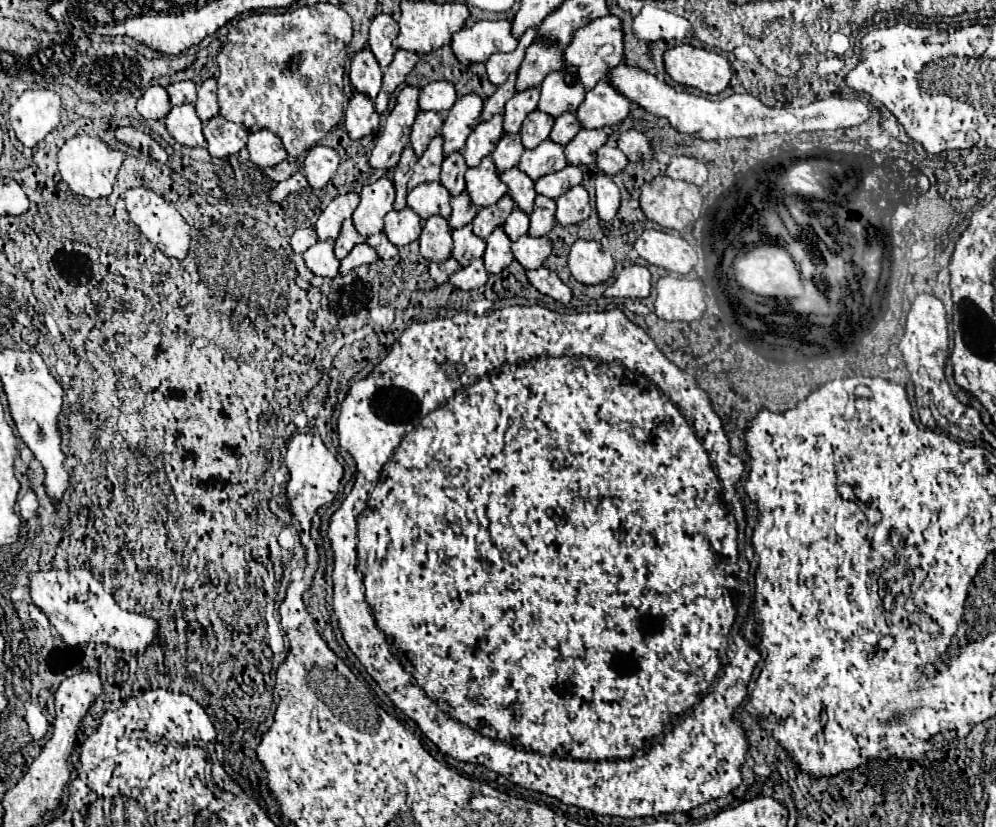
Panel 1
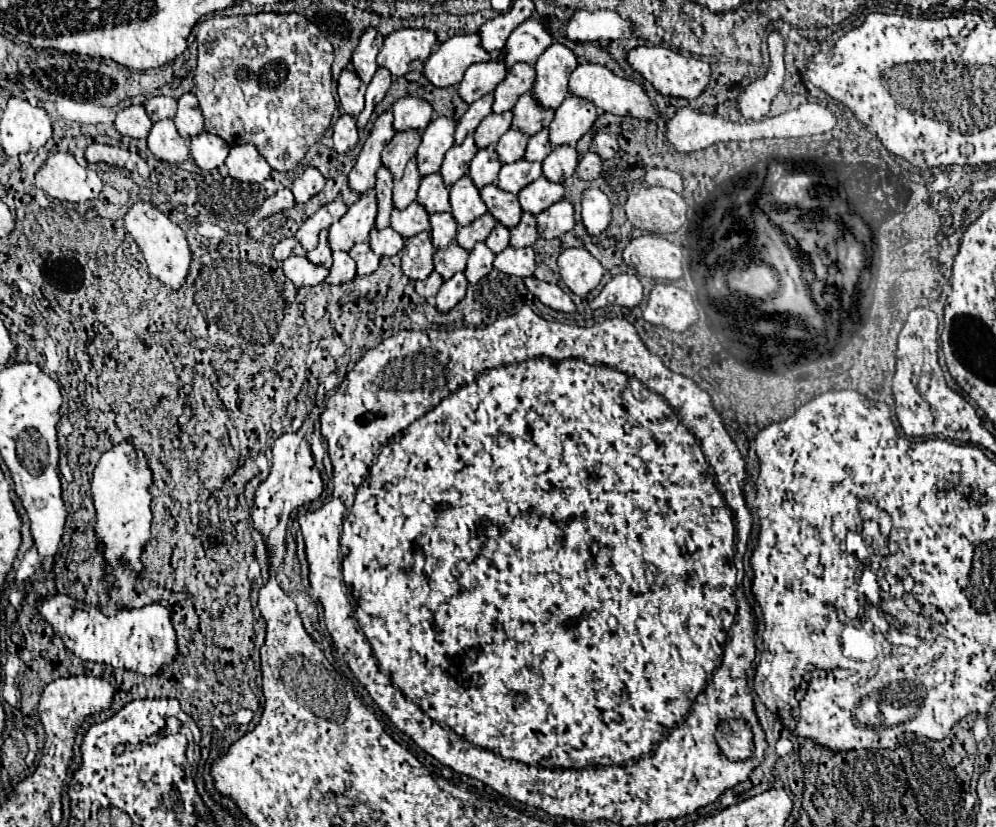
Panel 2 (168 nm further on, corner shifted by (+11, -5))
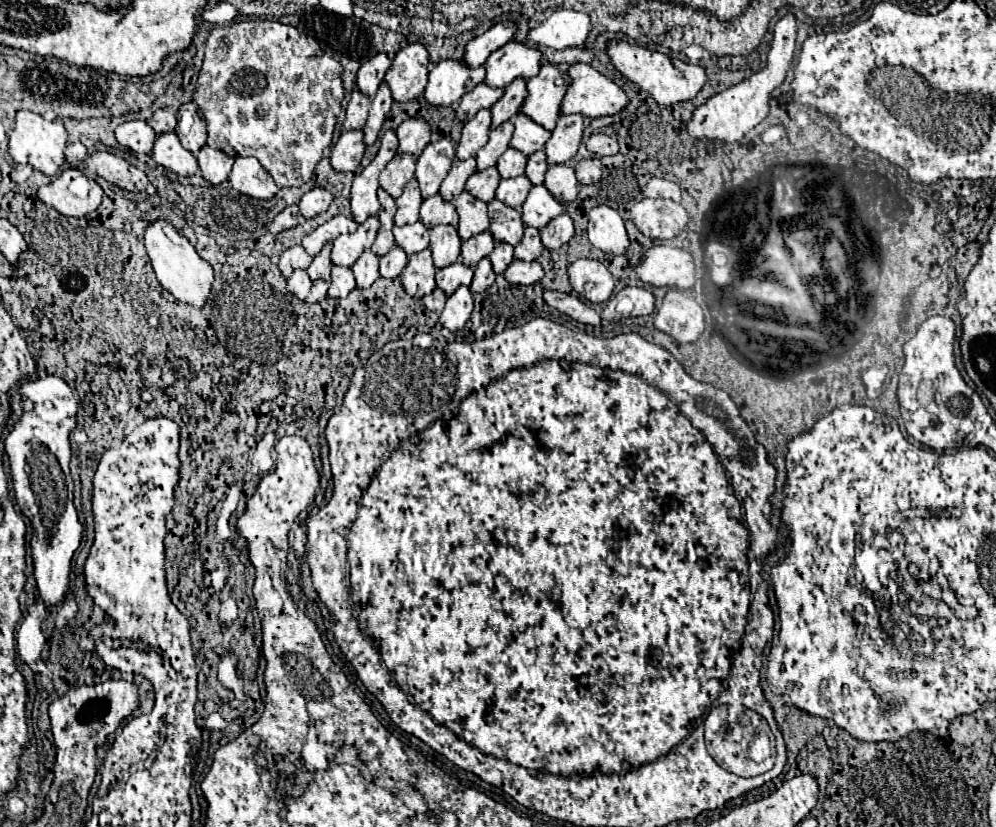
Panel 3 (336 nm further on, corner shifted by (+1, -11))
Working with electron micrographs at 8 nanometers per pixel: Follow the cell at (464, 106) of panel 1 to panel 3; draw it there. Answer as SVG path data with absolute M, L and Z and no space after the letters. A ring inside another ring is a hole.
M447 137L429 143L423 153L417 157L417 169L415 179L421 189L421 197L427 199L435 195L447 177L447 171L451 169L451 163L455 159L455 143Z

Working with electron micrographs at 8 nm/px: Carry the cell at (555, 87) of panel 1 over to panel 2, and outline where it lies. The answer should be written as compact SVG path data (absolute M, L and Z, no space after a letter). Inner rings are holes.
M529 91L521 95L517 105L513 107L513 125L511 127L525 131L529 135L535 135L543 127L549 127L549 123L553 121L553 113L555 113L553 109L541 109L541 105L537 105L537 99Z

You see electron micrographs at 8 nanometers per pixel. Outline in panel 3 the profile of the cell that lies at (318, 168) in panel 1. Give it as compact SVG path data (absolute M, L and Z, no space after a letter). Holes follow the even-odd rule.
M315 187L315 189L311 189L309 193L305 193L305 195L301 197L301 201L299 201L301 215L303 215L305 219L311 219L311 217L315 217L315 215L319 215L319 213L325 213L325 211L329 209L331 201L333 201L333 195L331 195L327 189Z

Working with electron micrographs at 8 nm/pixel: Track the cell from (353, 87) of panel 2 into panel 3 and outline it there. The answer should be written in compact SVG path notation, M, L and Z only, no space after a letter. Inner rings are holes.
M353 91L349 105L347 105L347 117L343 121L343 129L363 129L365 121L367 121L367 111L369 111L369 103L371 99L367 95L363 95L361 91Z

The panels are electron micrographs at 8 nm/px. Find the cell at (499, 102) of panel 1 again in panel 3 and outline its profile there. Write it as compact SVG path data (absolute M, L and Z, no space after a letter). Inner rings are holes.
M481 109L471 121L465 123L461 131L461 139L457 141L455 155L457 159L469 159L475 157L475 153L487 143L489 139L489 125L491 125L491 113L489 109Z

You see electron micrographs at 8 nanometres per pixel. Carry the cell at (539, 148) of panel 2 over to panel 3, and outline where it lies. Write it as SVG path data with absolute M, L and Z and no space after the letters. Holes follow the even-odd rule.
M537 151L535 155L529 157L527 167L525 167L525 177L531 181L531 185L541 185L545 179L547 171L547 161L545 161L545 151Z

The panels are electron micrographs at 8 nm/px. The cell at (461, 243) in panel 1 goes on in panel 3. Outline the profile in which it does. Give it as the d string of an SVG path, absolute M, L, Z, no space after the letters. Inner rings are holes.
M457 261L437 271L437 287L445 295L451 295L459 285L469 285L471 277L473 277L473 269Z

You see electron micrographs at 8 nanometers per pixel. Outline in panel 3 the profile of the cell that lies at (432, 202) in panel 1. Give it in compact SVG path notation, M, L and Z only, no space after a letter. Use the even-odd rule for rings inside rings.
M421 221L403 227L393 227L393 237L395 245L401 247L407 255L419 253L429 247L429 229Z

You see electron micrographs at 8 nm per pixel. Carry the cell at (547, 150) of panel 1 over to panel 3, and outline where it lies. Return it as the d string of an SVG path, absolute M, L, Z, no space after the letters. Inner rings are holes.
M525 175L515 177L515 179L503 179L495 191L495 199L499 199L501 203L519 209L523 205L523 201L527 199L527 193L533 185L529 183L529 179Z

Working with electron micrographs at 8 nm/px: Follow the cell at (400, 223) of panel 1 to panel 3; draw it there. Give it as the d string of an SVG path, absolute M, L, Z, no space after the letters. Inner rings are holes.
M393 247L387 255L381 257L379 273L383 279L395 279L403 273L405 265L407 265L407 255L399 247Z

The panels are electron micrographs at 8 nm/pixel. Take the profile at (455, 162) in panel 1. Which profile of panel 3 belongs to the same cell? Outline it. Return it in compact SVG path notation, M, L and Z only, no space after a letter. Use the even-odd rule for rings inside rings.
M433 195L423 201L421 205L421 223L425 227L435 227L435 225L457 225L459 217L453 207L453 203L443 201L439 195Z

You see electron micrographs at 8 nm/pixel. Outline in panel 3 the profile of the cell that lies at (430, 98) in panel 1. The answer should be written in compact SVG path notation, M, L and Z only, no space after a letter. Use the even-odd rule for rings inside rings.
M407 119L397 127L397 139L399 139L399 147L397 147L397 155L413 155L419 157L421 151L425 149L425 145L431 139L431 129L425 121L421 119Z

